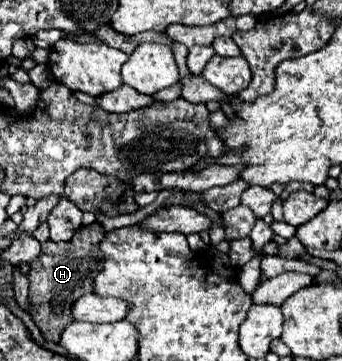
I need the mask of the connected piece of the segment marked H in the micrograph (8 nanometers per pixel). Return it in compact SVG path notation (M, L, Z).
M99 223L83 225L69 243L53 243L45 241L43 255L31 263L29 271L29 309L27 313L33 317L35 325L43 333L47 341L59 341L61 329L69 325L71 305L81 295L91 293L93 277L103 269L103 255L99 251L99 241L103 239L105 229Z

